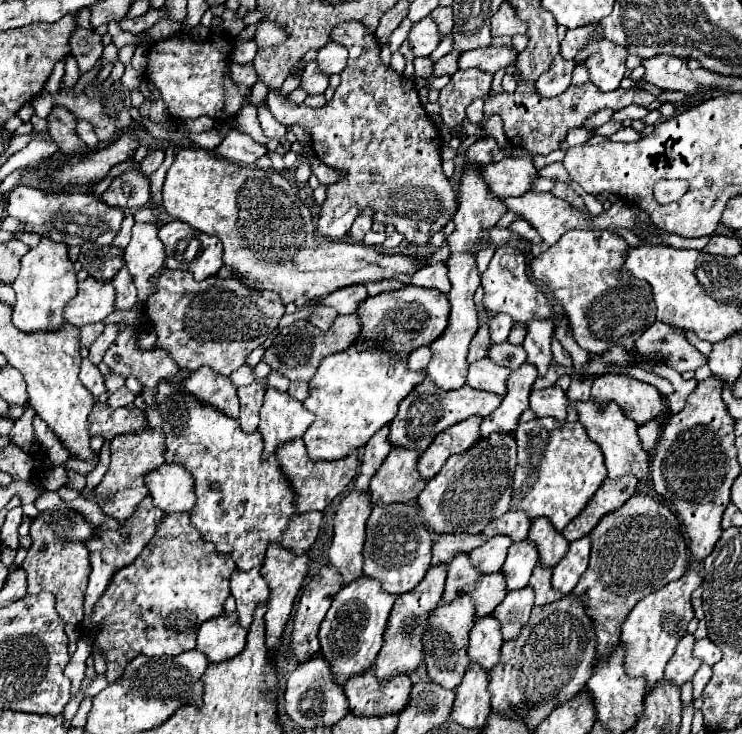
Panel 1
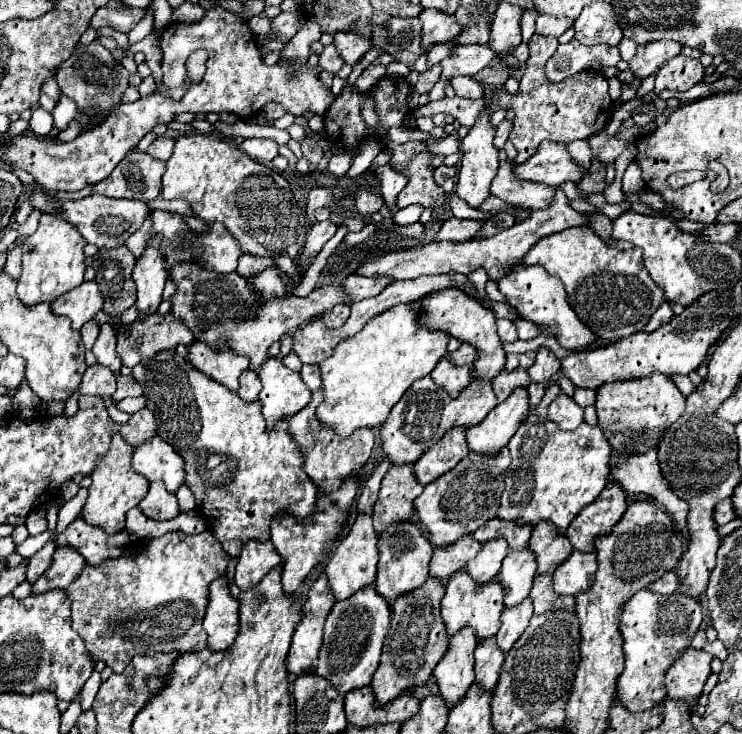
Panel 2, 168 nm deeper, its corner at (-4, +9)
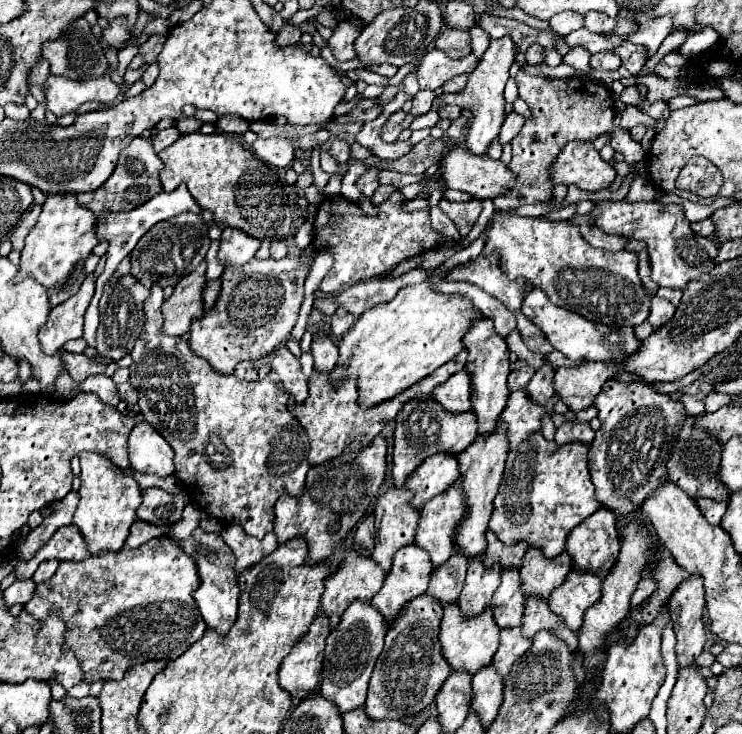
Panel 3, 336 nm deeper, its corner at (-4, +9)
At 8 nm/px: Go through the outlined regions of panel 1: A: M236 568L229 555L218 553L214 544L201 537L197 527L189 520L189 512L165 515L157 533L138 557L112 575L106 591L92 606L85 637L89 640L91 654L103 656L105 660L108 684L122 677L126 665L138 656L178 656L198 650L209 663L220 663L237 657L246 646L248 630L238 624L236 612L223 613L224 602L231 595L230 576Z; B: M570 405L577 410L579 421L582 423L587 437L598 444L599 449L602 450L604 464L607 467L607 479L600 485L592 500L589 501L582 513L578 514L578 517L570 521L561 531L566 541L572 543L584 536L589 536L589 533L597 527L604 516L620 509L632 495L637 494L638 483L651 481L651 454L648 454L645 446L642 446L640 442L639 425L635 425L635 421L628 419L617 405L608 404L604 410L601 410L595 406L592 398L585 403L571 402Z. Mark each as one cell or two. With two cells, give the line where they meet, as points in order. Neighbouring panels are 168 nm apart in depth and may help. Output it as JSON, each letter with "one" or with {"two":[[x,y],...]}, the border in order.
{"A":{"two":[[222,612],[208,618],[199,627],[196,635],[195,649]]},"B":{"two":[[607,478],[612,479],[623,475],[631,475],[638,482]]}}

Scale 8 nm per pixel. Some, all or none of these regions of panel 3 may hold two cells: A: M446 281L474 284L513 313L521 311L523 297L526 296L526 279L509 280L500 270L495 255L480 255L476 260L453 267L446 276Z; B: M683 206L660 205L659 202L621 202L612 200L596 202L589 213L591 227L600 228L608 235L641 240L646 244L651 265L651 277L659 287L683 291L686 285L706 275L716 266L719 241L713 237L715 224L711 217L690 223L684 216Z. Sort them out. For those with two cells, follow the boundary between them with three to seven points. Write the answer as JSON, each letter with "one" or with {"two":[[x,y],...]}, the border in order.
{"A":"one","B":{"two":[[690,223],[689,226],[696,233],[705,237],[712,237]]}}

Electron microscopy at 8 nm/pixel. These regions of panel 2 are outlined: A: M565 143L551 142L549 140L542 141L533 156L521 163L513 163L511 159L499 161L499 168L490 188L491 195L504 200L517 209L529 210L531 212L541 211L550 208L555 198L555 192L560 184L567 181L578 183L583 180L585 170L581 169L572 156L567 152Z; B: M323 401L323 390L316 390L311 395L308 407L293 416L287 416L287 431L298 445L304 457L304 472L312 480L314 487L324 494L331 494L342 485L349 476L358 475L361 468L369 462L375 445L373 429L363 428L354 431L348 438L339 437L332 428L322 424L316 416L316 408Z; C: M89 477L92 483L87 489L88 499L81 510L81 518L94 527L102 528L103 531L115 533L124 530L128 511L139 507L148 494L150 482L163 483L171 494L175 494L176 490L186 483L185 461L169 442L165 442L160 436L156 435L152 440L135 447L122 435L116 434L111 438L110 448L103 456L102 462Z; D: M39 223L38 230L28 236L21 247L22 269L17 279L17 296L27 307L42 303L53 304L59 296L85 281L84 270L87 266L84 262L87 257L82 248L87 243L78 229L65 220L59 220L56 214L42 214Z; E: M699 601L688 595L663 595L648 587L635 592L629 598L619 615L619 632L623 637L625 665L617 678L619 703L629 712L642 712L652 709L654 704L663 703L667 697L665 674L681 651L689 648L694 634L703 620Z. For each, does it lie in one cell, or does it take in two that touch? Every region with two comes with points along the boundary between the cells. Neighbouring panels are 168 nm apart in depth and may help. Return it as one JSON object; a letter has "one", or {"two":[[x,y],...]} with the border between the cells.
{"A":{"two":[[513,163],[512,171],[517,177],[533,182],[545,183],[555,189]]},"B":"one","C":{"two":[[136,447],[131,457],[131,466],[149,482]]},"D":"one","E":"one"}

